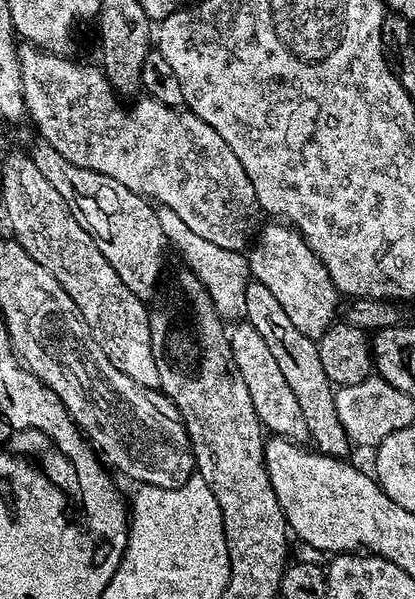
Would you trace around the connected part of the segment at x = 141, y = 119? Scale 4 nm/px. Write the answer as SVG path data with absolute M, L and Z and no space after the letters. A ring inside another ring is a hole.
M32 45L20 46L18 53L27 115L35 122L41 138L49 141L61 157L69 157L69 161L85 169L105 173L105 177L121 181L125 189L133 189L133 193L144 198L157 199L158 204L171 207L191 231L216 245L241 249L254 238L257 231L254 225L261 215L256 190L240 158L211 125L188 108L167 105L148 95L140 96L126 111L102 70L82 67L71 57L53 55Z

